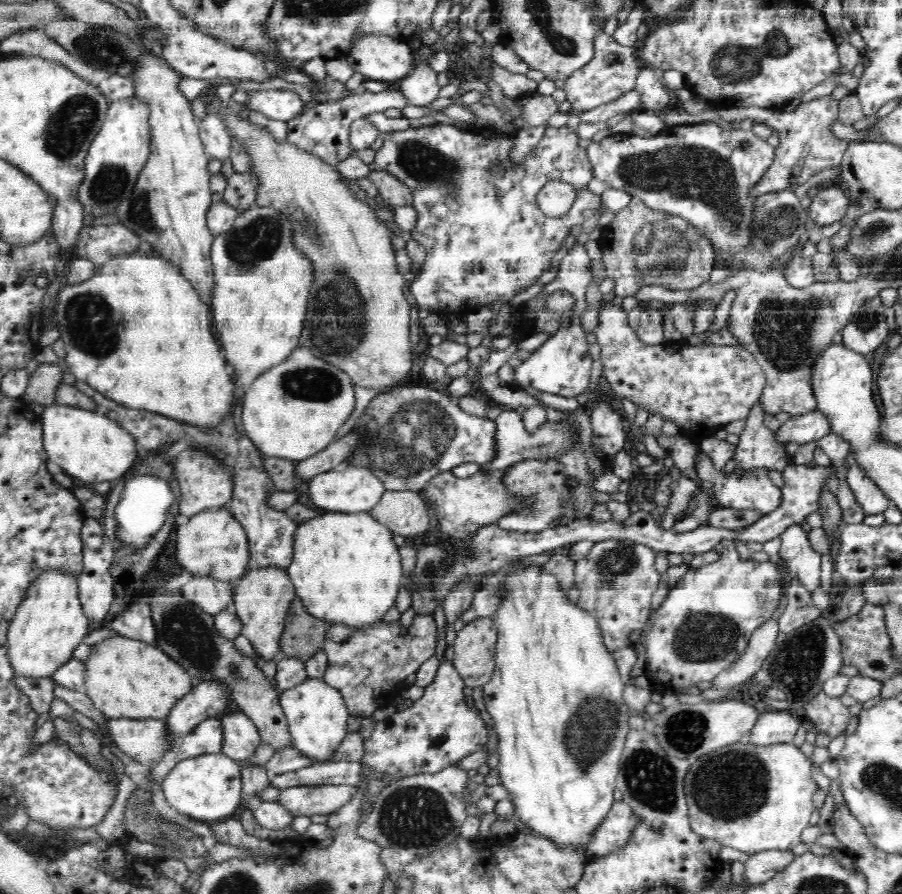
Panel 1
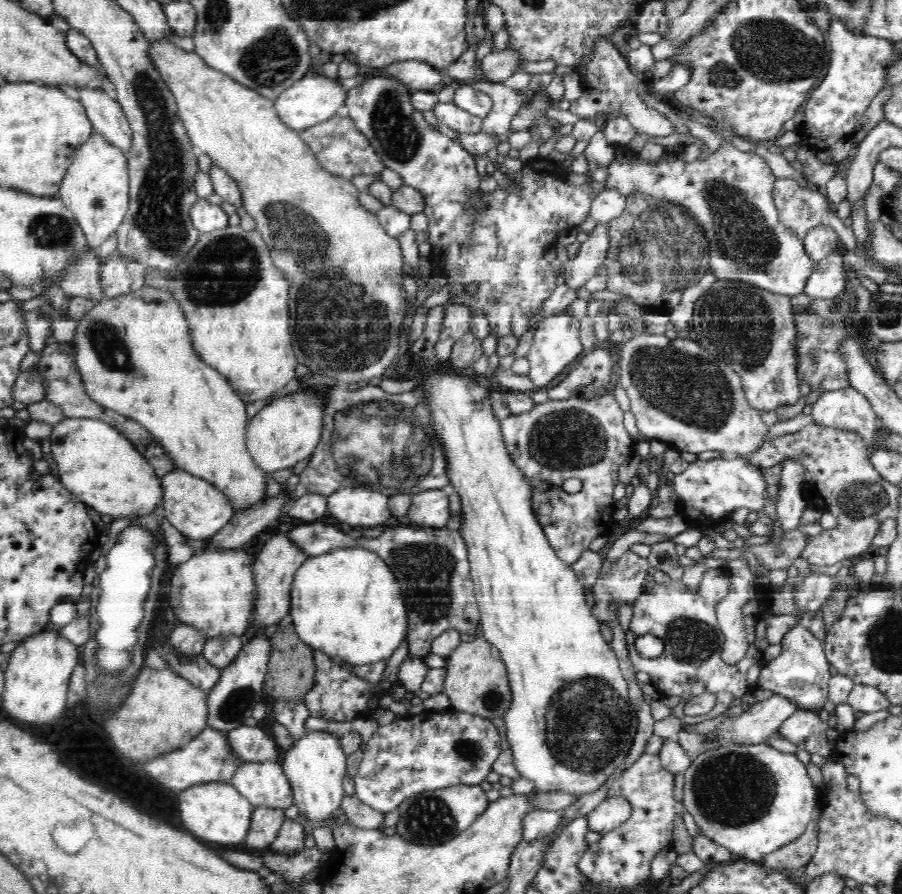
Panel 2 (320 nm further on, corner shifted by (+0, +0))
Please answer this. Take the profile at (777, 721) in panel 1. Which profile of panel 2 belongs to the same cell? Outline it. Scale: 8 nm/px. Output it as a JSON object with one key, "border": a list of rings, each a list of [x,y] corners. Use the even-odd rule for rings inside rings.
{"border":[[[800,708],[784,720],[777,730],[784,740],[796,744],[797,749],[804,750],[810,755],[824,756],[828,756],[831,749],[826,737],[829,732],[830,728],[820,719],[817,712]]]}

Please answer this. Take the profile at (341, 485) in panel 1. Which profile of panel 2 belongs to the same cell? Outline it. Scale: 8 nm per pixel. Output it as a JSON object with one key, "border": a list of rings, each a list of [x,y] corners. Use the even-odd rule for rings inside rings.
{"border":[[[345,485],[324,495],[326,508],[334,518],[351,526],[366,528],[391,517],[389,496],[360,485]]]}

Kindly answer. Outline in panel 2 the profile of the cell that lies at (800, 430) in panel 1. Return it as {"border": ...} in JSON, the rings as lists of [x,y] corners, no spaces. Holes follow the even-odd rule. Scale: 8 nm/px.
{"border":[[[855,388],[825,392],[812,405],[812,423],[818,428],[856,432],[872,440],[878,419],[866,397]]]}

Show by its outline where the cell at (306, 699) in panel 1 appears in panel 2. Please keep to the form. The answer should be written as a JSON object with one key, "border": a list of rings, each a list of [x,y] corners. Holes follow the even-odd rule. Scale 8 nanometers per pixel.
{"border":[[[305,728],[288,751],[281,754],[280,760],[283,772],[288,778],[294,792],[293,803],[311,822],[317,827],[326,824],[334,824],[326,820],[332,813],[338,810],[338,804],[345,794],[342,778],[347,772],[347,756],[340,745],[340,738],[328,729],[312,730]]]}

